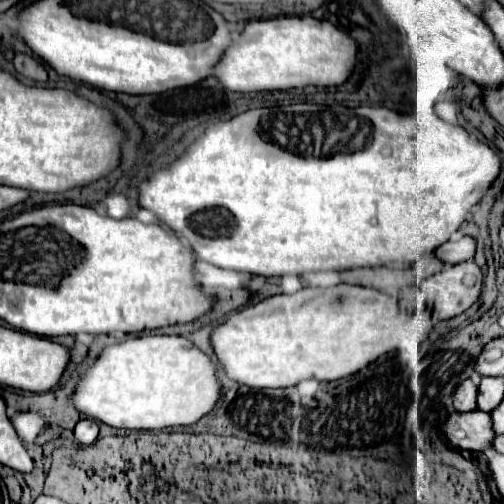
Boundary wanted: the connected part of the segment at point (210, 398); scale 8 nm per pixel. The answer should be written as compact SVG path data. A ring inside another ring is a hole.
M137 336L127 342L105 348L97 358L73 396L73 404L87 418L95 418L113 428L127 430L163 430L173 426L191 426L205 418L221 398L221 382L217 378L217 364L203 350L199 350L191 340L183 336Z

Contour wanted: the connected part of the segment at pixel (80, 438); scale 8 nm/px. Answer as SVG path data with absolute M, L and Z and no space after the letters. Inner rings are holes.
M79 420L77 422L77 426L75 426L75 438L77 438L77 442L79 444L83 444L83 446L89 446L89 444L93 444L95 442L95 438L97 438L97 434L99 434L99 424L95 422L95 420Z

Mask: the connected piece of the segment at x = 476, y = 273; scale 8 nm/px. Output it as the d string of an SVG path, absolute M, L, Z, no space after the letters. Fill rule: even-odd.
M473 260L455 264L455 266L445 266L443 272L423 280L419 290L425 294L427 306L433 310L433 316L437 320L449 320L463 314L467 308L471 308L479 300L483 290L483 272Z

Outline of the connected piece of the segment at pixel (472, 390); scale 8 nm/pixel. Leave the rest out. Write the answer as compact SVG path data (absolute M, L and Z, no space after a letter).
M471 380L463 382L463 386L459 386L459 390L455 392L453 408L457 412L473 412L473 410L477 410L477 386Z

